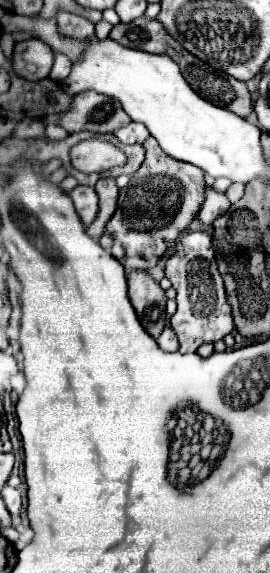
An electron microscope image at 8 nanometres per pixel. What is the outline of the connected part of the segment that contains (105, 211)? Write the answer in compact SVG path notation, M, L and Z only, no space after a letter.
M114 177L108 179L100 179L96 183L96 193L100 197L100 211L98 211L98 219L88 227L92 229L92 237L100 239L100 235L104 233L104 225L106 221L112 217L114 209L116 209L116 199L118 199L118 187Z

